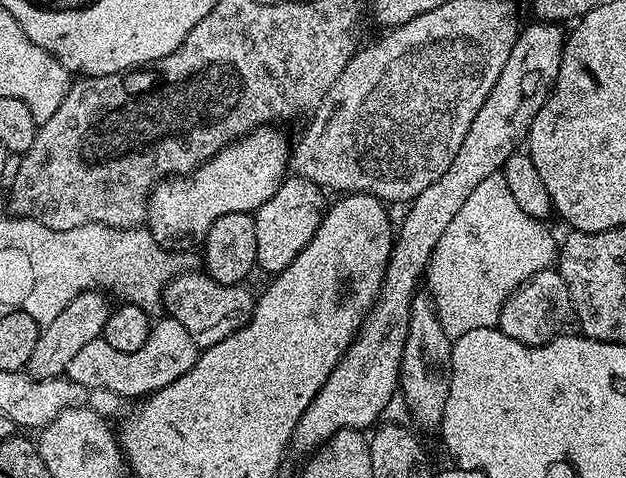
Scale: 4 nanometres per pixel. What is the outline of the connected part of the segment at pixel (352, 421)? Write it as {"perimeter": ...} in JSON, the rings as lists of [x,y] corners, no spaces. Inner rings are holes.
{"perimeter":[[[535,21],[520,32],[517,43],[513,43],[513,51],[509,51],[505,68],[501,70],[493,91],[489,91],[489,99],[481,103],[481,111],[477,111],[473,118],[449,171],[445,171],[441,179],[429,183],[429,187],[406,206],[407,214],[400,225],[398,222],[389,263],[385,267],[385,279],[375,305],[367,310],[353,343],[329,379],[325,379],[321,391],[317,391],[305,415],[301,415],[291,436],[290,448],[294,452],[296,449],[302,455],[310,455],[337,431],[367,431],[384,416],[386,405],[399,389],[399,364],[409,335],[411,304],[420,288],[421,278],[431,264],[433,251],[441,235],[445,235],[445,227],[453,223],[453,215],[461,211],[465,199],[469,199],[485,179],[496,176],[509,155],[516,153],[526,142],[533,119],[547,101],[561,71],[564,40],[564,26],[554,21]]]}

